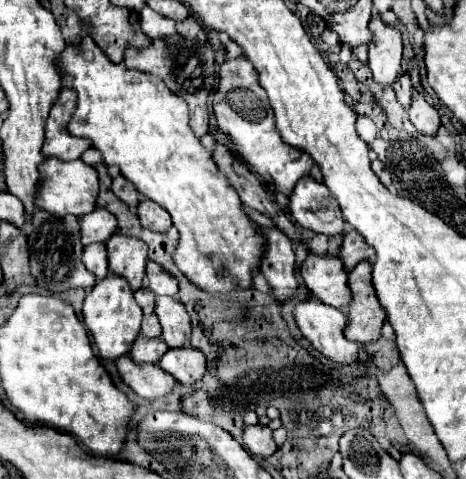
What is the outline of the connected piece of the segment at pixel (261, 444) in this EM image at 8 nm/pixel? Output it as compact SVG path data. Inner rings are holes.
M256 424L256 426L246 426L244 430L244 448L260 458L268 458L272 456L278 446L272 438L272 430L264 424Z

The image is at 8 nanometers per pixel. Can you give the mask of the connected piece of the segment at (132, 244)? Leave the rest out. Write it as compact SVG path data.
M114 234L108 242L108 264L110 272L124 276L130 282L132 290L144 286L144 272L146 272L146 254L148 246L132 236Z

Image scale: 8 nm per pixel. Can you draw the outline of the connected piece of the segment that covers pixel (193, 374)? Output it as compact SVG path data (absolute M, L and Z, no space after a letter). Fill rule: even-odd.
M186 346L186 348L170 348L160 358L160 368L170 372L180 384L192 386L198 382L206 372L206 358L200 350Z

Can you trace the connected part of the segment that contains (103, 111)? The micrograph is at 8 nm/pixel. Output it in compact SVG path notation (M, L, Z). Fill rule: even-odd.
M86 26L82 32L84 38L80 50L68 46L62 52L62 66L68 74L74 76L74 90L78 92L78 108L72 122L68 124L68 130L74 136L90 138L94 142L94 148L102 152L108 166L118 166L122 176L128 178L138 192L170 212L172 222L180 232L180 240L172 256L178 270L192 284L212 294L228 294L232 290L252 288L252 276L260 268L268 240L258 224L254 224L244 212L238 192L228 186L228 178L222 176L216 162L212 160L212 154L192 132L184 98L170 92L158 76L148 76L146 72L128 70L122 64L112 64L108 56L96 46Z

